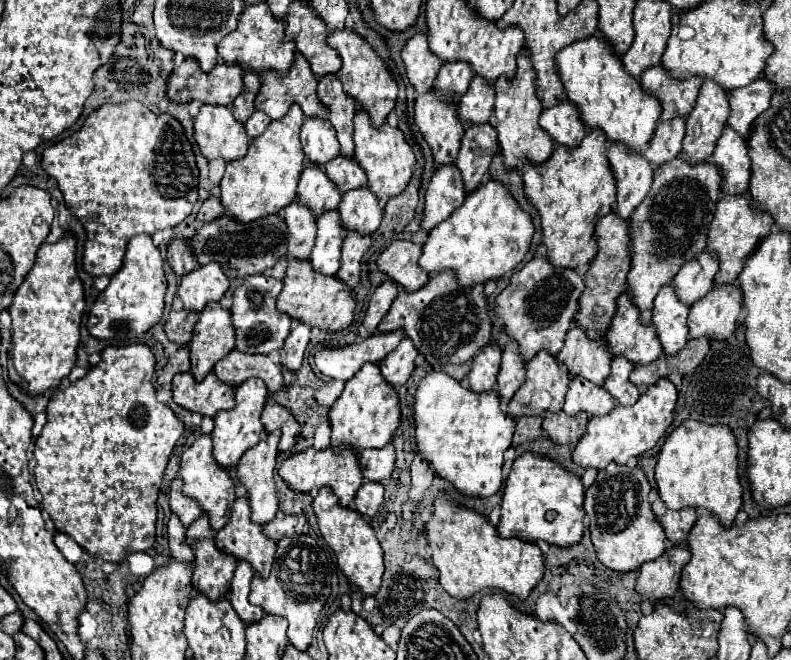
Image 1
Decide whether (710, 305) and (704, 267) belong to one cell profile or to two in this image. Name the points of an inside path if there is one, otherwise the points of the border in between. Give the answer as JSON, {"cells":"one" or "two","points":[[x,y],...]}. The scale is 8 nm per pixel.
{"cells":"two","points":[[689,309],[696,305],[698,301],[701,301],[701,298],[704,298],[713,289],[714,285]]}

